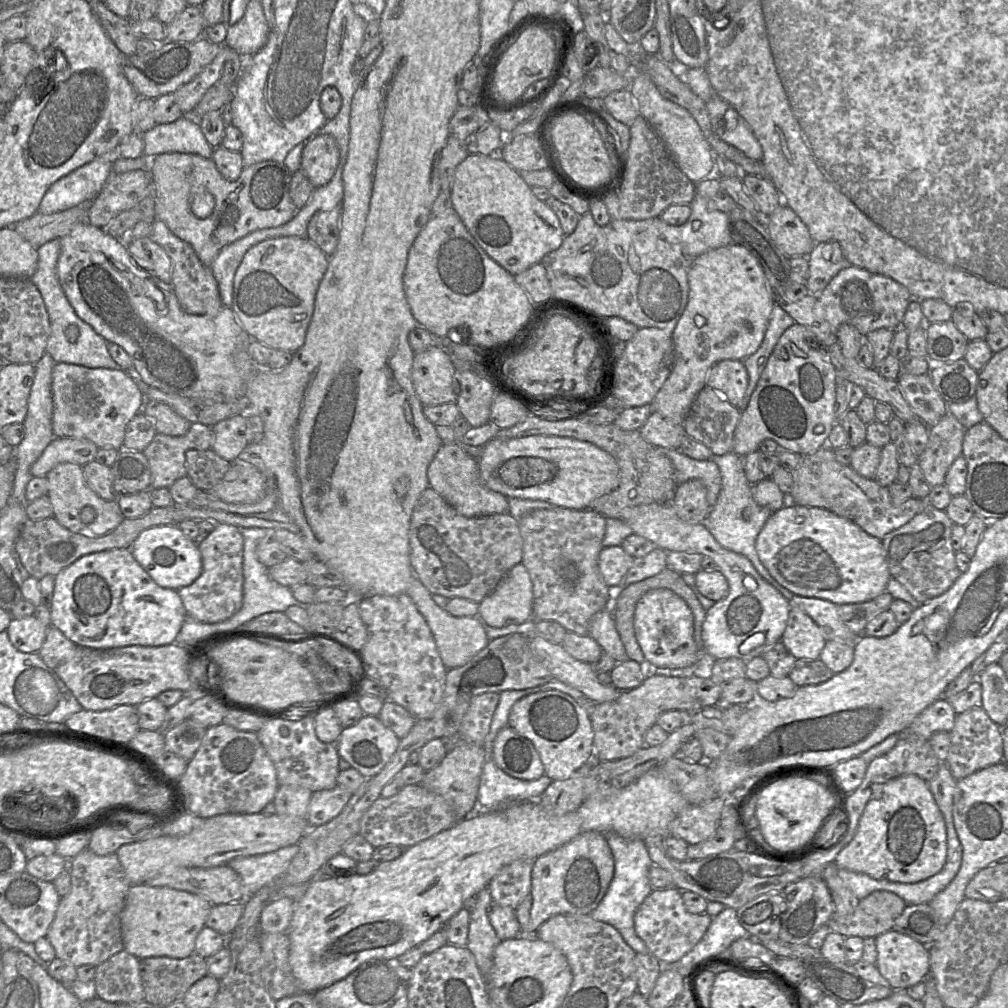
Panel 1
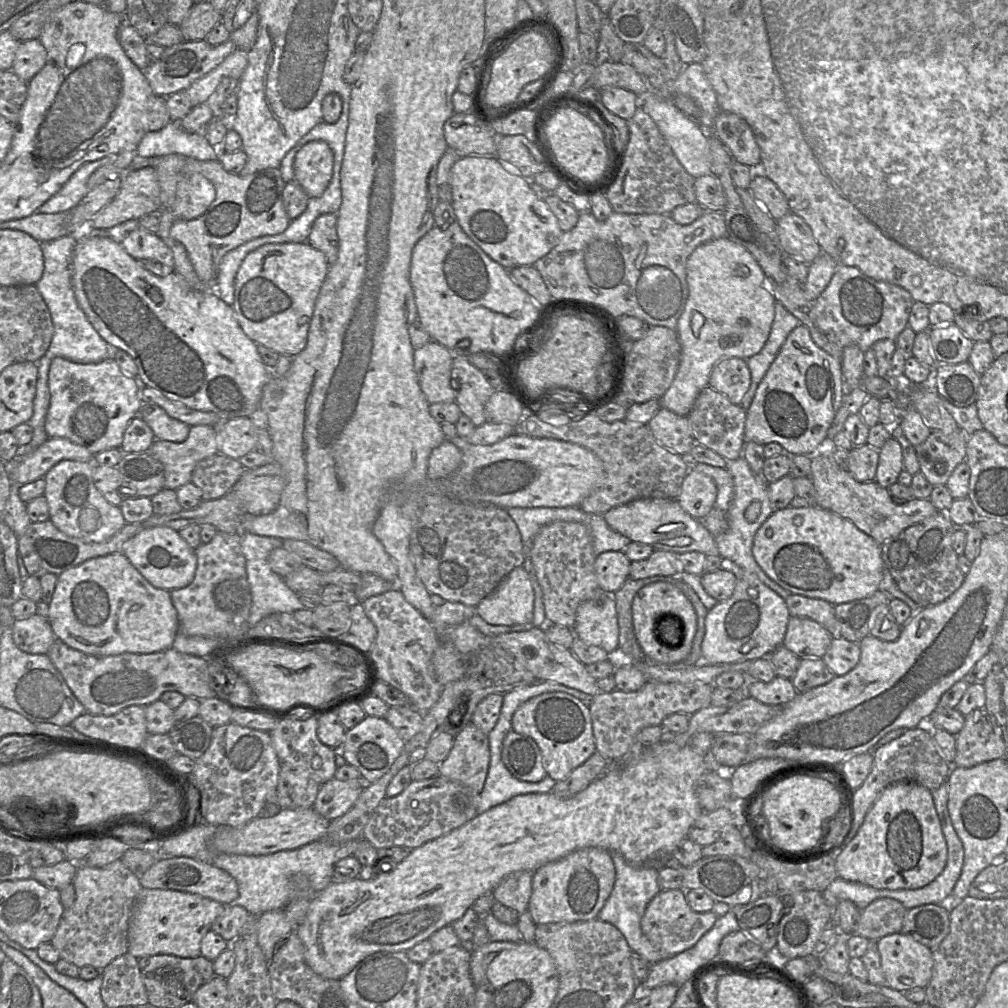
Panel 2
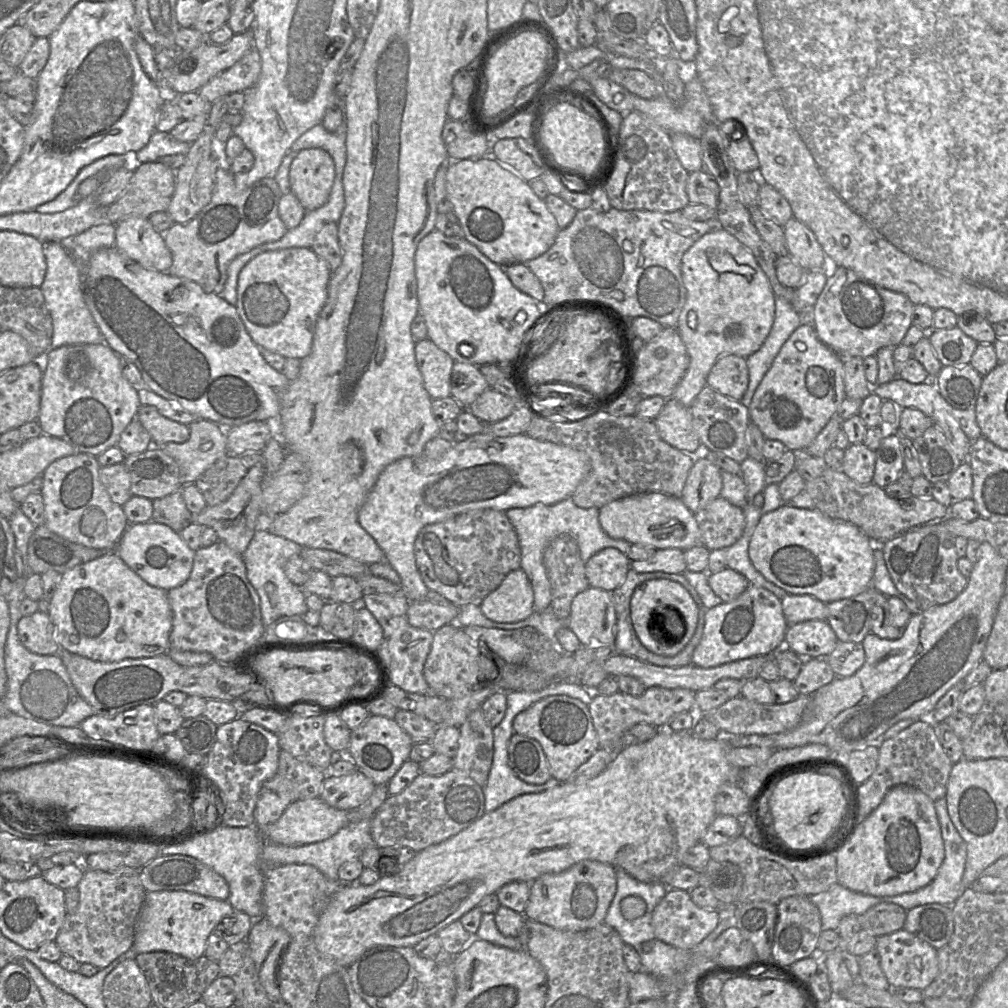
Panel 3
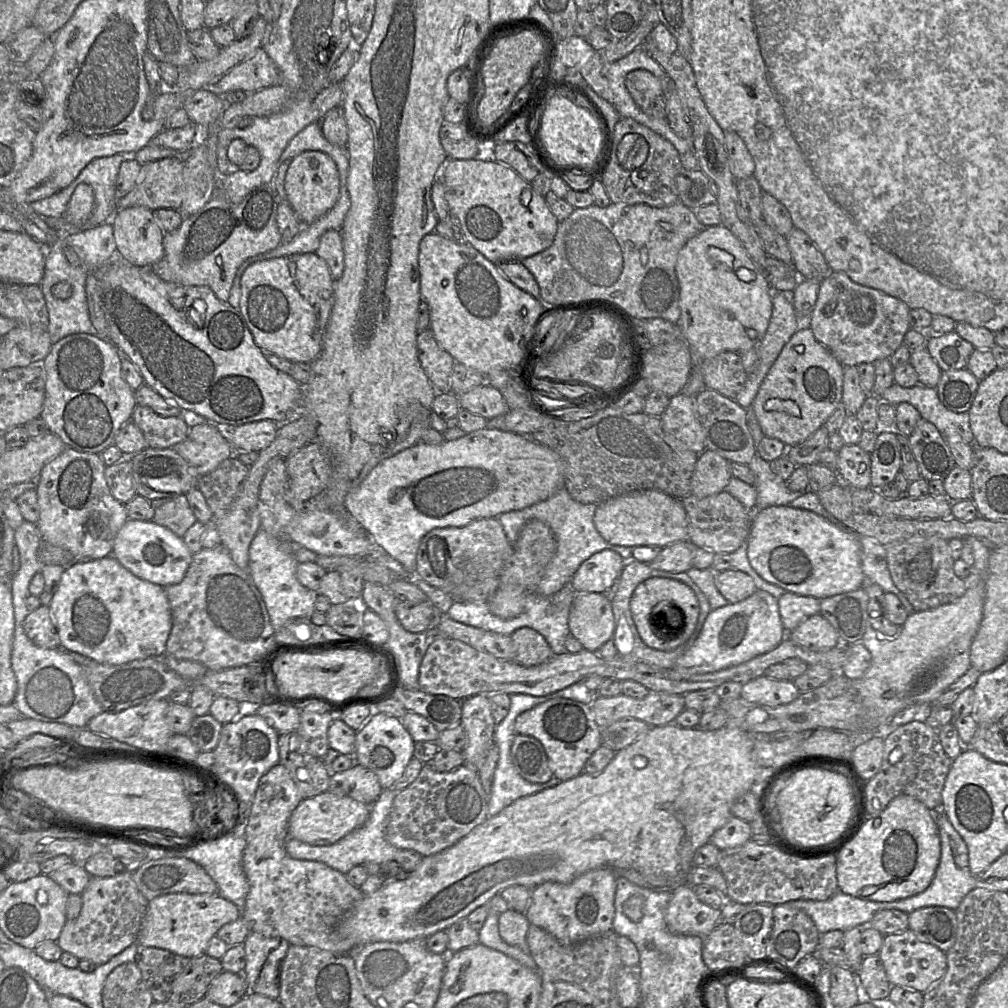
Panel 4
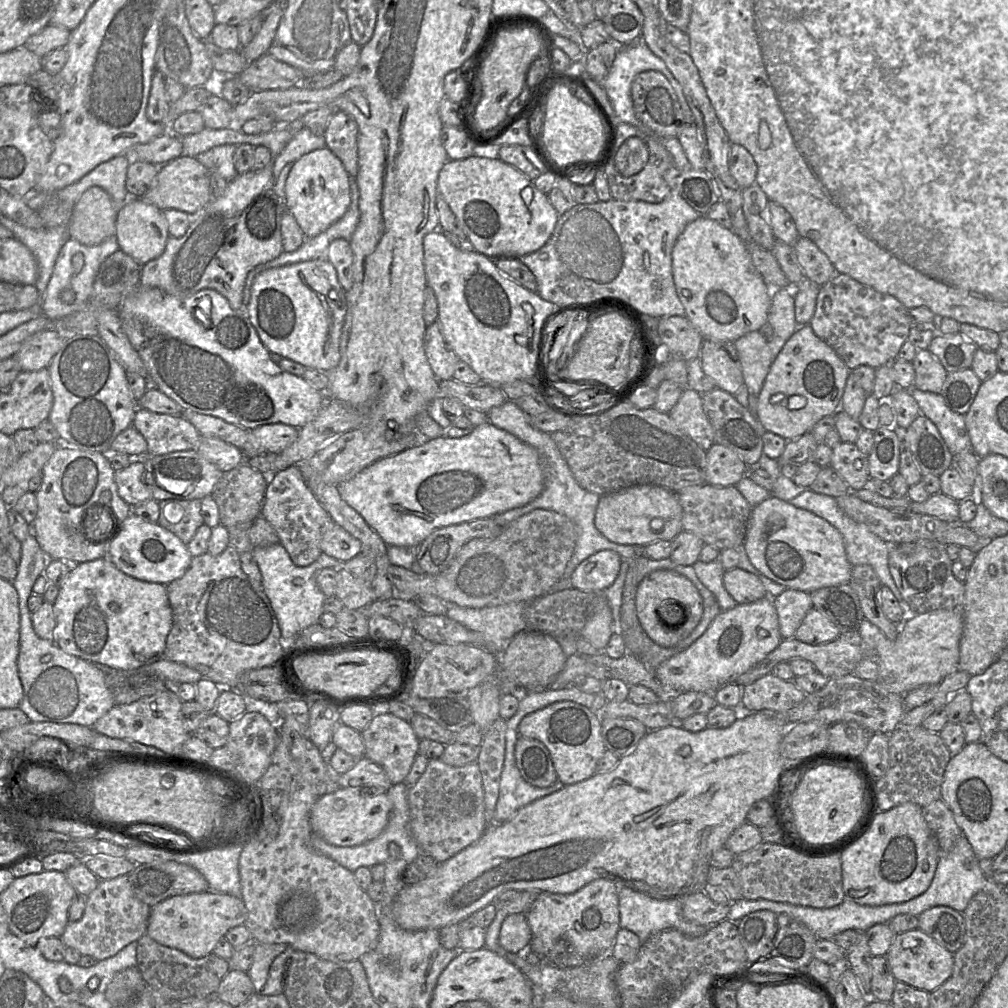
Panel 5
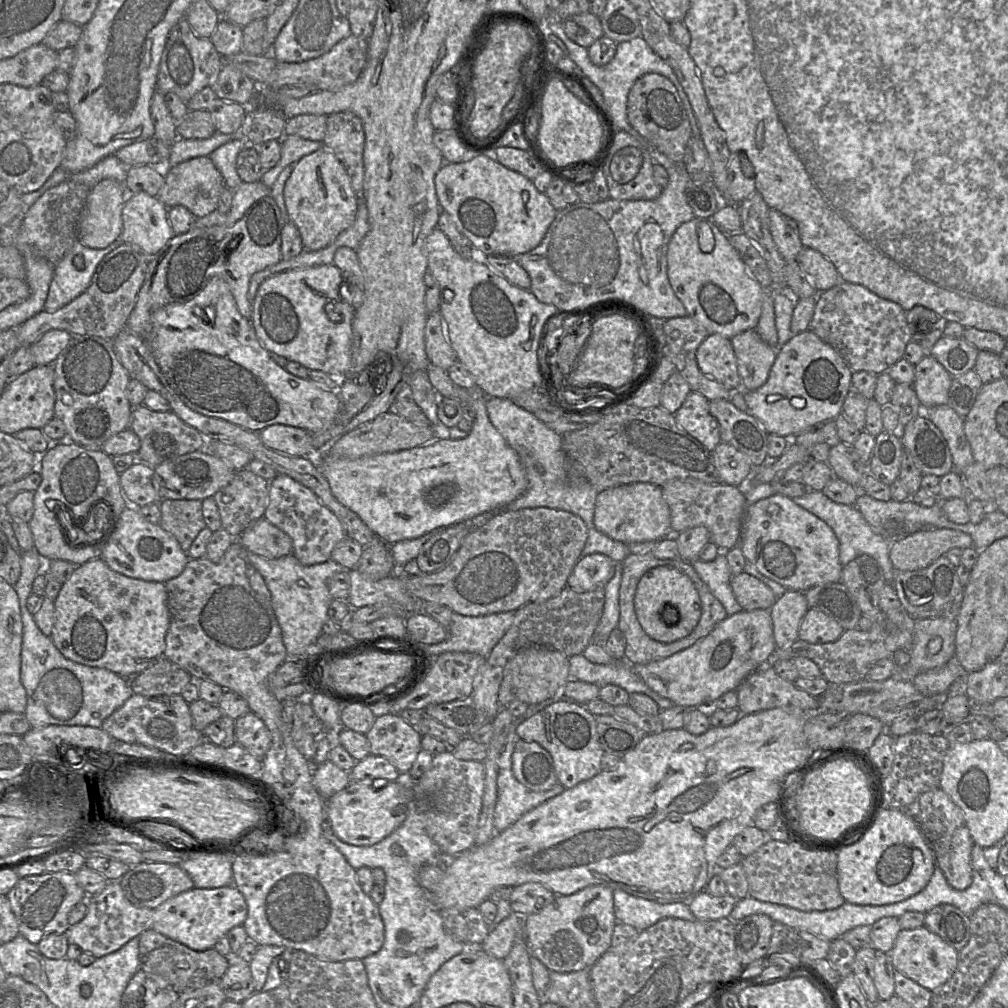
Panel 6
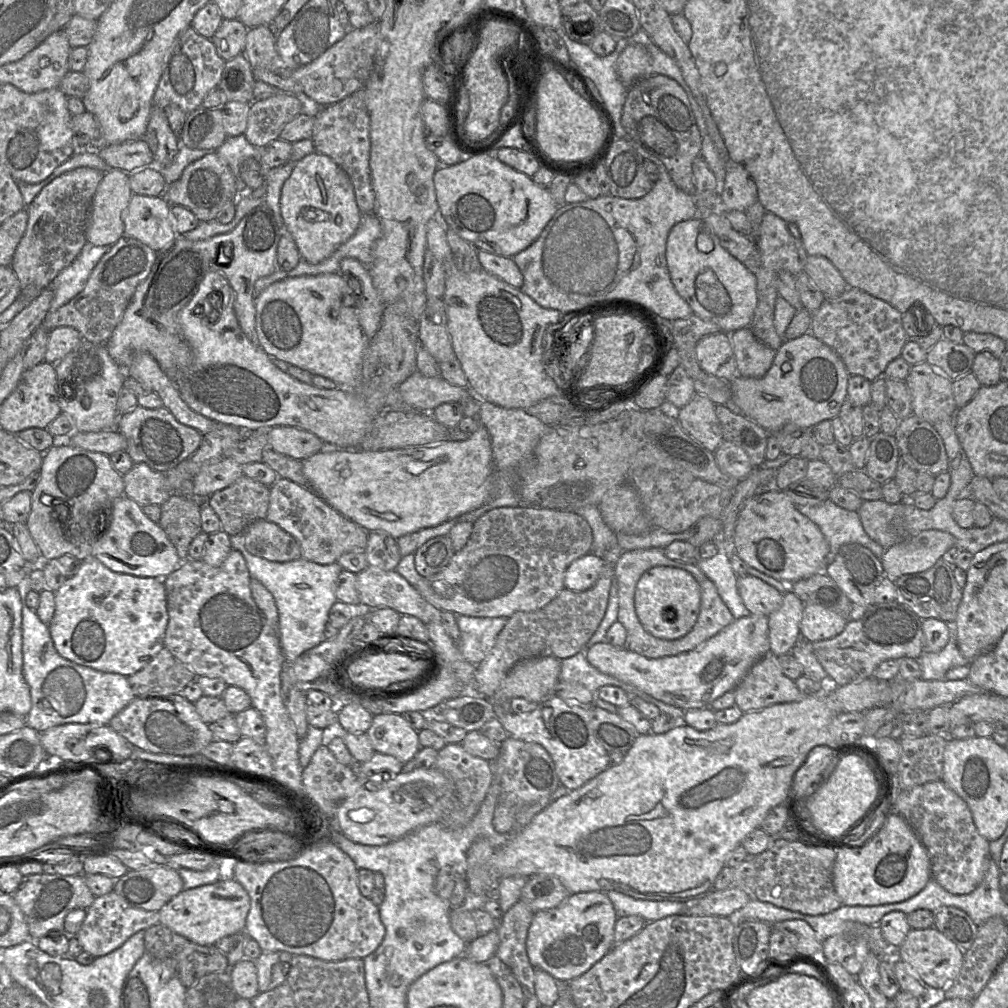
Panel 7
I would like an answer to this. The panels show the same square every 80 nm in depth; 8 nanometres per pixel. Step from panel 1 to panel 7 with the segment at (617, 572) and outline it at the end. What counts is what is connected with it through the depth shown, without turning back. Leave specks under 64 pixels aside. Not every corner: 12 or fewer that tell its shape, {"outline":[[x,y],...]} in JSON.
{"outline":[[588,553],[574,560],[564,588],[590,589],[603,574],[604,558]]}

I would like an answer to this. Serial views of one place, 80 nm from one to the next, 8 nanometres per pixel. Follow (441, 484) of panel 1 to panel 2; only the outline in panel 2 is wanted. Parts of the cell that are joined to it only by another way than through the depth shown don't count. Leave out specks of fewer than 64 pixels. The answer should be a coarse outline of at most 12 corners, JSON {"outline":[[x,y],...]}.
{"outline":[[448,441],[428,458],[427,478],[443,479],[461,464],[462,451]]}

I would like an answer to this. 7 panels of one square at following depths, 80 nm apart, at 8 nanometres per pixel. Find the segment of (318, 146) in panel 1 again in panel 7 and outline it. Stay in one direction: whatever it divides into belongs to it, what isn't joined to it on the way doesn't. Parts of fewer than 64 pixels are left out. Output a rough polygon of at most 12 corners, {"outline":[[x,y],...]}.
{"outline":[[312,152],[283,184],[285,232],[318,264],[362,219],[350,177]]}

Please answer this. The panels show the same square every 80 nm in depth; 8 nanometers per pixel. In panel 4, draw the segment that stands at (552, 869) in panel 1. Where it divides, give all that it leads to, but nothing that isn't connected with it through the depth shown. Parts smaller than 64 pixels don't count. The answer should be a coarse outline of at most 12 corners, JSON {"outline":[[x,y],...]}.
{"outline":[[617,877],[531,889],[530,924],[563,944],[612,930]]}

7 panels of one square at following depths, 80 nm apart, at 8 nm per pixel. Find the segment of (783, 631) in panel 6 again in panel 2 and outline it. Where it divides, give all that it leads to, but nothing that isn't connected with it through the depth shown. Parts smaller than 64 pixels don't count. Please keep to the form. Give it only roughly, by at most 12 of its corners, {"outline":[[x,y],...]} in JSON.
{"outline":[[791,594],[790,616],[809,618],[840,637],[834,605]]}

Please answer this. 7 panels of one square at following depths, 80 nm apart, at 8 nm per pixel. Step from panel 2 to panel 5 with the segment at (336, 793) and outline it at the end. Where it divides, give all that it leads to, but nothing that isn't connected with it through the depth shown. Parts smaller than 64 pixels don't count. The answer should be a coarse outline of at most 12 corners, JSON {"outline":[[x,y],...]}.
{"outline":[[366,757],[336,776],[336,786],[360,787],[364,795],[392,786],[384,769]]}

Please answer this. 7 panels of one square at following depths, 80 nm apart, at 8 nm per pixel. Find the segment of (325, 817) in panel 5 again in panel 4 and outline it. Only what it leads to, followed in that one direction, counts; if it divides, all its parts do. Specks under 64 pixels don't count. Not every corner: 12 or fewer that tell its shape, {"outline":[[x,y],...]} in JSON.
{"outline":[[328,790],[303,799],[288,838],[331,845],[362,826],[370,805]]}

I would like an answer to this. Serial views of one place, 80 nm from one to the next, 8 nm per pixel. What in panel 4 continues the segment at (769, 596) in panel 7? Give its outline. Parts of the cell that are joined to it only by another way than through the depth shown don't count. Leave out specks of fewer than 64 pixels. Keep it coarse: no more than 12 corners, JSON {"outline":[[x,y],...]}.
{"outline":[[737,569],[716,572],[715,585],[730,604],[758,590]]}

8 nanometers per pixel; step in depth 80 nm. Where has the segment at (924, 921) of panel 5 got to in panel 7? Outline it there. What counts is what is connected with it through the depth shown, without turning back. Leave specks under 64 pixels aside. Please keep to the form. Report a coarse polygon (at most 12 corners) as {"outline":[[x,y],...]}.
{"outline":[[941,907],[934,928],[962,952],[972,946],[978,927],[963,911]]}

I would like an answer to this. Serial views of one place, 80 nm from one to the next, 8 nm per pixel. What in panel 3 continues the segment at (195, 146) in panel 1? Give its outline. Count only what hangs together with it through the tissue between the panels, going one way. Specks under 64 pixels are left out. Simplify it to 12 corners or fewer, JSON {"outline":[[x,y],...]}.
{"outline":[[155,131],[136,152],[141,163],[169,155],[186,156],[191,143]]}

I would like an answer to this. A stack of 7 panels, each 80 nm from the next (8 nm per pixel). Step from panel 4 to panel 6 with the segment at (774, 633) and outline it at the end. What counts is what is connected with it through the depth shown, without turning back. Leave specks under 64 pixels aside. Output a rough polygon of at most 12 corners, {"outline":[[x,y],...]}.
{"outline":[[770,609],[630,665],[674,705],[710,709],[776,648]]}

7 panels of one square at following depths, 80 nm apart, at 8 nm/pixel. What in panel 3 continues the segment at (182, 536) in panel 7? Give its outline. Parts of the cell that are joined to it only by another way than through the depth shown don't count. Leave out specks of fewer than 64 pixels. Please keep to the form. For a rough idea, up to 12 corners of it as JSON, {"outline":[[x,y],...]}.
{"outline":[[181,491],[153,500],[152,521],[177,533],[192,523]]}

